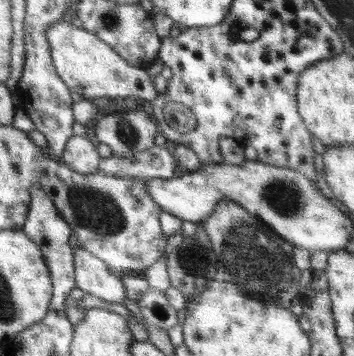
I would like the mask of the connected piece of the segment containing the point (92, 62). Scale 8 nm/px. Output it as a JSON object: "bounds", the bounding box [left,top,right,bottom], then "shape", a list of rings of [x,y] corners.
{"bounds":[46,18,160,102],"shape":[[[62,18],[46,29],[46,40],[55,70],[71,92],[95,102],[118,96],[150,101],[160,94],[145,70],[128,64],[110,45],[84,27],[76,27]]]}

